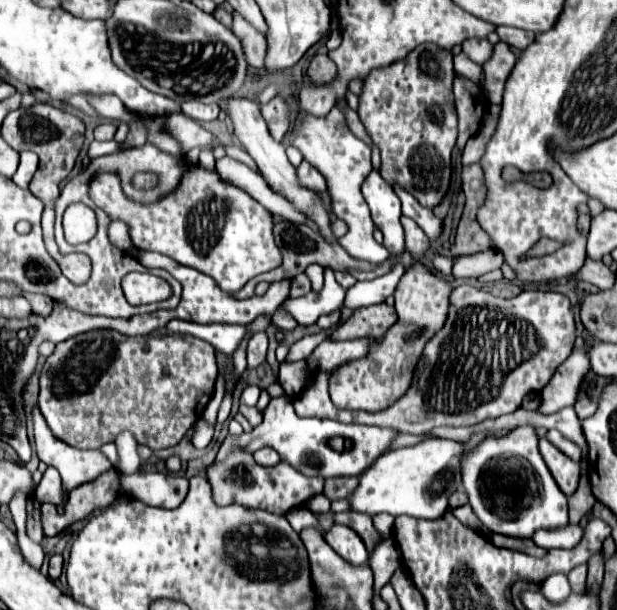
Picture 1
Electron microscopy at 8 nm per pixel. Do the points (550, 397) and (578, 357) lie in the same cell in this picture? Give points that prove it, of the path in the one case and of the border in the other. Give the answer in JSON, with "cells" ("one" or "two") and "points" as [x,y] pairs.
{"cells":"one","points":[[570,382]]}

